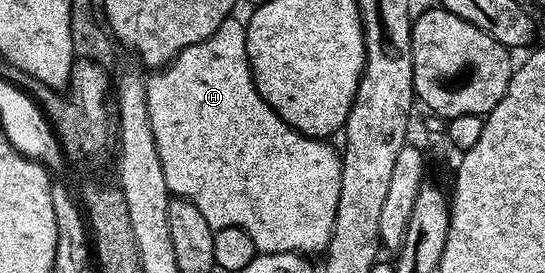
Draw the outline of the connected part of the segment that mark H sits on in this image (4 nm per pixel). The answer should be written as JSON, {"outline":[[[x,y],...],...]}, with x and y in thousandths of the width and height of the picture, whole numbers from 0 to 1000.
{"outline":[[[435,66],[411,73],[394,110],[394,125],[382,132],[372,154],[358,168],[343,168],[314,234],[283,260],[281,282],[266,293],[266,341],[270,344],[270,418],[277,432],[277,491],[284,491],[284,535],[292,549],[292,593],[299,608],[299,652],[306,652],[306,681],[319,722],[347,733],[372,780],[372,799],[391,839],[431,828],[439,842],[453,842],[461,857],[461,886],[468,886],[473,927],[481,923],[550,923],[554,930],[594,927],[604,901],[604,875],[615,828],[615,769],[622,769],[622,681],[626,678],[626,579],[628,560],[618,557],[604,531],[606,516],[580,498],[558,498],[543,484],[486,363],[464,297],[464,253],[457,242],[453,212],[453,139],[450,136],[450,88]]]}

